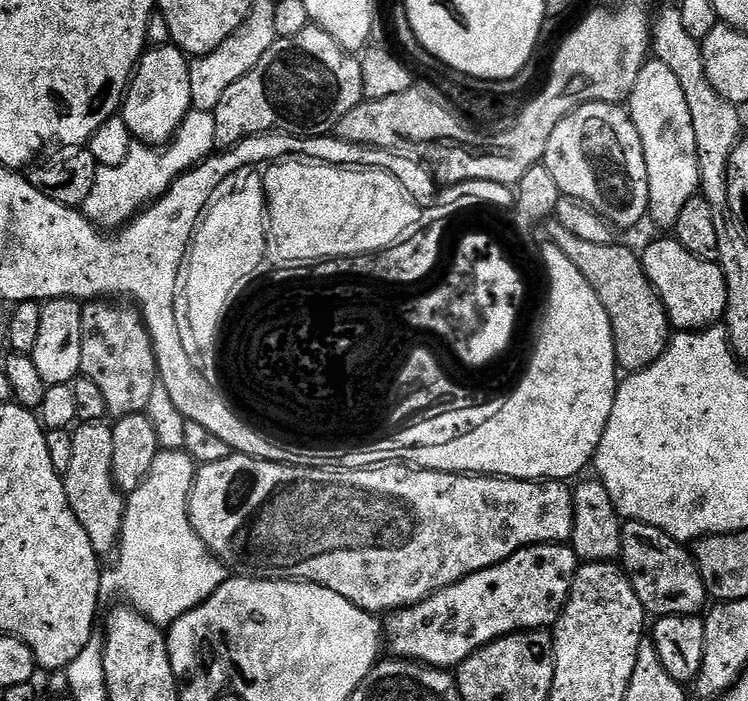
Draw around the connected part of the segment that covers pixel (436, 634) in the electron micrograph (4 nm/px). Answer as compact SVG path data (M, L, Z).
M567 543L531 544L529 548L510 554L510 558L486 570L478 570L478 574L462 578L454 586L438 590L412 608L400 608L391 613L382 624L383 643L387 651L388 648L392 651L389 653L393 657L429 664L431 668L455 670L462 662L466 662L466 658L470 658L470 654L498 638L509 636L511 632L551 629L568 600L577 567L576 552Z

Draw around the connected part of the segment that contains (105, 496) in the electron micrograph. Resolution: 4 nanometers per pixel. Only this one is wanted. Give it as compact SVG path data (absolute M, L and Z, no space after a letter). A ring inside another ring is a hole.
M84 422L72 432L72 441L74 454L70 458L70 470L63 473L66 498L70 502L70 510L74 510L78 522L82 522L82 530L90 534L90 546L94 546L97 556L104 558L107 557L108 551L111 553L117 547L120 528L124 525L126 503L112 477L114 462L112 430L104 422Z

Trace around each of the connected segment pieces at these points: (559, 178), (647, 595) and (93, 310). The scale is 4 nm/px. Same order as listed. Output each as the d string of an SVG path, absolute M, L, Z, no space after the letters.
M583 104L574 109L554 126L542 163L563 195L594 209L613 229L645 223L650 198L646 154L631 116L621 105Z
M629 520L622 527L620 560L628 581L634 586L634 594L642 602L645 613L653 617L694 616L709 599L704 589L700 565L683 543L670 538L662 530L637 520Z
M101 298L85 303L82 308L80 376L102 390L108 416L112 418L147 413L150 394L154 394L154 386L158 382L158 356L144 318L135 307L123 308L120 304L123 303Z

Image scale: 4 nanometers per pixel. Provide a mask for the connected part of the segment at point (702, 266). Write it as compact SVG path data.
M675 238L656 240L642 252L644 269L666 306L668 323L673 329L694 332L719 325L728 305L726 278L719 263L690 254Z

